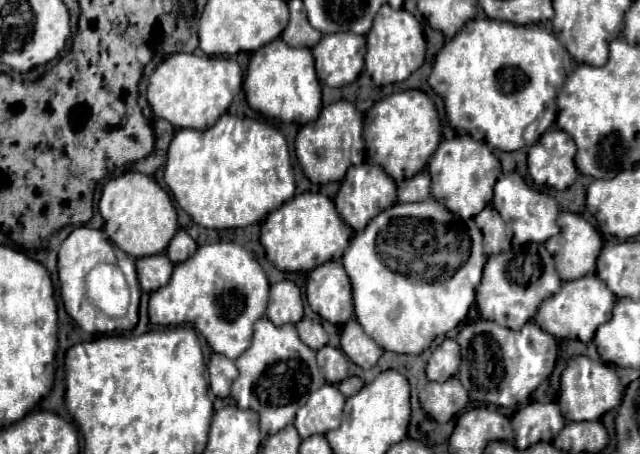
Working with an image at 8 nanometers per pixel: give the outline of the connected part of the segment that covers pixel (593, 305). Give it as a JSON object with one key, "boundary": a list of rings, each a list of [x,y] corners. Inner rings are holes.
{"boundary":[[[586,275],[584,279],[562,283],[562,289],[556,295],[544,299],[544,303],[538,307],[538,313],[534,315],[534,323],[556,339],[580,339],[588,343],[592,341],[596,329],[612,317],[614,301],[616,295],[608,291],[602,279],[596,275]]]}

